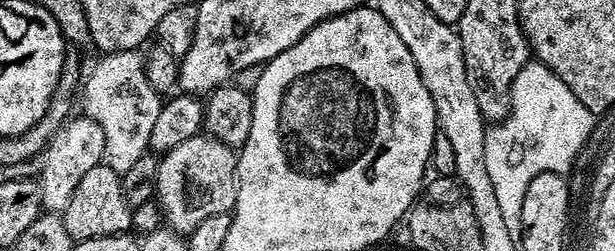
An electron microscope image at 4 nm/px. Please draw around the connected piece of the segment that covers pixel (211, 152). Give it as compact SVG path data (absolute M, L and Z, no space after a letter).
M200 135L185 139L158 158L154 196L157 198L162 220L173 233L186 235L198 227L209 215L234 210L237 188L237 153L217 139Z

